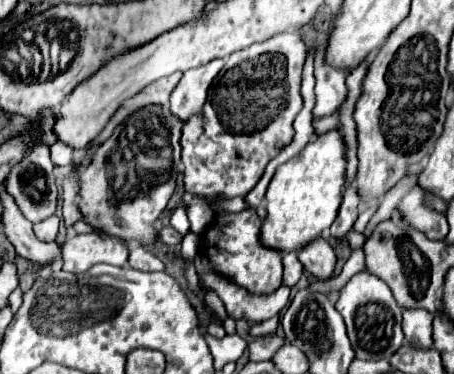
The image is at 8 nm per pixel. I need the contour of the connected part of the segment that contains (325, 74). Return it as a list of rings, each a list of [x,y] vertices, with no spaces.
[[[321,40],[319,48],[317,48],[317,64],[315,64],[317,102],[313,108],[313,120],[335,114],[347,96],[347,88],[345,88],[347,72],[337,72],[335,68],[325,68],[323,54],[325,54],[325,42]]]

